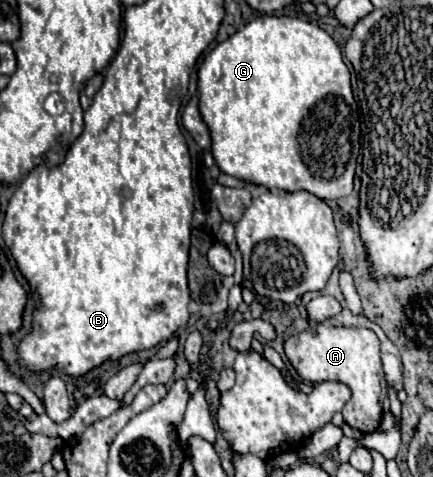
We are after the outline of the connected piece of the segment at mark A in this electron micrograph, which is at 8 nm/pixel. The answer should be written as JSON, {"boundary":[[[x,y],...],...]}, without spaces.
{"boundary":[[[314,324],[302,330],[300,334],[286,338],[284,350],[302,380],[310,380],[312,384],[324,380],[336,380],[350,386],[352,398],[346,404],[346,410],[342,412],[344,422],[348,426],[360,430],[362,434],[370,434],[380,426],[384,414],[380,398],[382,398],[382,388],[386,384],[380,362],[380,342],[372,330]]]}

